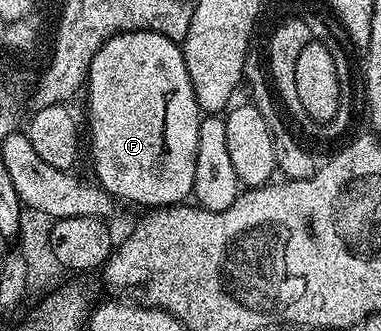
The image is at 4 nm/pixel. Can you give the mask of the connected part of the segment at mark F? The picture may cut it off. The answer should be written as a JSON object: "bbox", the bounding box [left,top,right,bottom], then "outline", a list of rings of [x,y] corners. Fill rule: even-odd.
{"bbox":[88,31,203,209],"outline":[[[123,31],[121,35],[112,36],[106,44],[96,53],[96,57],[90,62],[90,74],[88,76],[88,91],[90,87],[90,155],[94,158],[94,175],[100,186],[115,200],[127,199],[130,203],[139,203],[142,209],[156,207],[172,207],[181,204],[191,198],[194,190],[194,178],[196,177],[196,141],[200,137],[200,121],[203,116],[192,83],[188,77],[188,69],[184,65],[184,57],[179,44],[173,43],[168,37],[164,37],[155,31]]]}

